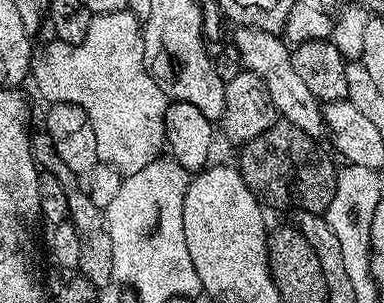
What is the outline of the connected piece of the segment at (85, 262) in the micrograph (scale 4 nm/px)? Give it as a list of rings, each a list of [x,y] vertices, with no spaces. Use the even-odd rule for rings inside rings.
[[[47,134],[33,135],[32,153],[36,155],[37,165],[47,175],[58,178],[58,182],[62,182],[62,190],[66,190],[68,220],[74,226],[74,230],[78,230],[78,242],[82,242],[82,254],[78,254],[79,275],[86,277],[91,284],[97,286],[112,284],[114,280],[113,243],[110,242],[105,209],[94,206],[94,202],[87,194],[85,185],[76,177],[74,170],[70,170],[70,166],[66,166],[66,162],[62,162],[62,158],[58,158],[52,140]]]

